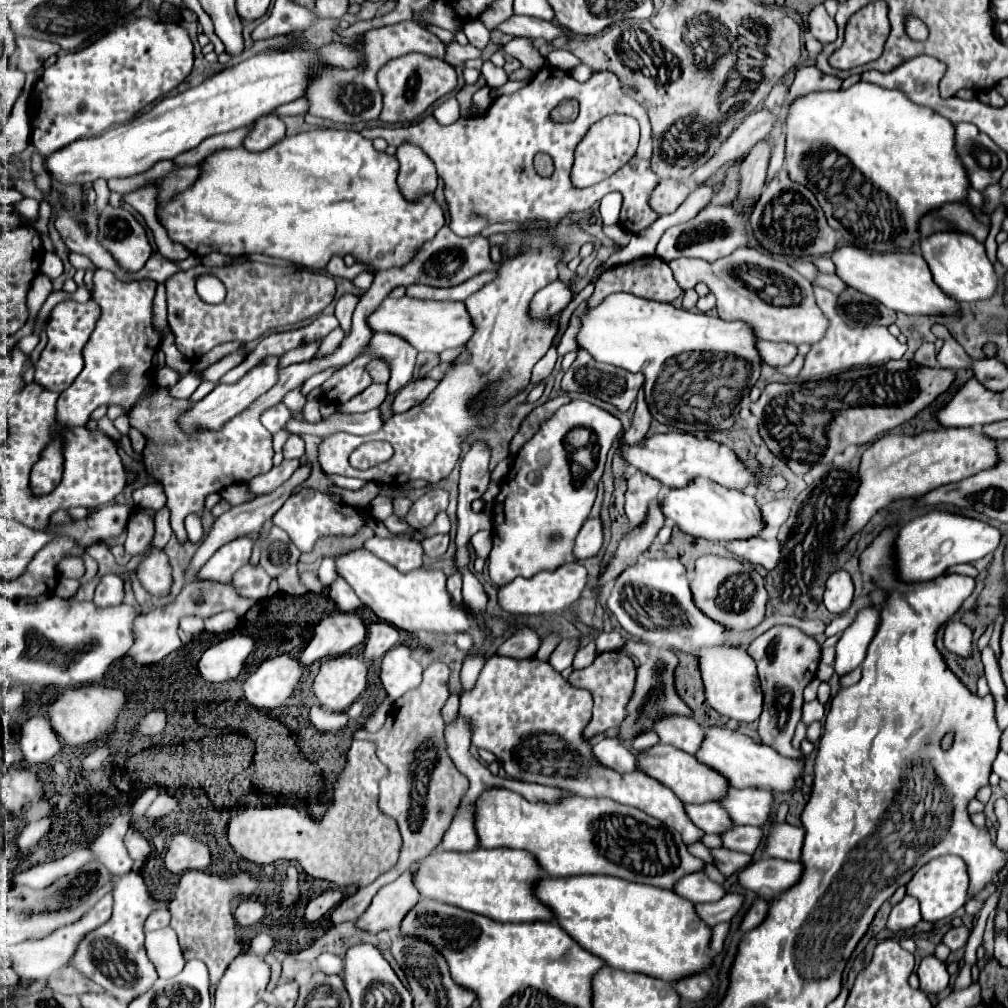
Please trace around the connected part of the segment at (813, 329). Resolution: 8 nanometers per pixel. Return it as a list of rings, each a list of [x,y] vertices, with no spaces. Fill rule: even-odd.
[[[738,248],[736,252],[732,252],[730,256],[718,260],[718,262],[706,262],[706,260],[698,260],[698,258],[678,258],[678,260],[672,260],[670,262],[670,268],[674,272],[674,278],[676,282],[680,284],[680,288],[688,290],[688,288],[694,288],[698,282],[704,282],[716,296],[720,296],[720,318],[722,320],[744,320],[748,322],[756,336],[760,340],[772,340],[772,342],[790,342],[790,344],[816,344],[822,340],[822,336],[826,334],[830,322],[826,320],[826,316],[822,314],[822,310],[818,308],[816,300],[814,300],[814,294],[812,294],[812,284],[800,276],[792,266],[788,266],[786,262],[778,260],[776,256],[768,254],[768,252],[760,252],[760,250],[746,250],[746,248]],[[746,264],[754,264],[754,266],[760,266],[764,270],[774,270],[774,272],[780,272],[782,276],[790,278],[792,282],[798,284],[798,288],[802,290],[802,304],[798,306],[772,306],[768,302],[764,302],[758,292],[750,290],[740,278],[738,278],[738,272],[742,266]]]

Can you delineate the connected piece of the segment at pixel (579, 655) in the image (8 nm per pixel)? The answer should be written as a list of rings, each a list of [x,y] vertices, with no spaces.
[[[588,642],[586,646],[582,646],[582,648],[576,652],[574,662],[572,662],[572,670],[582,670],[582,668],[588,668],[588,666],[594,662],[594,658],[596,658],[596,656],[598,656],[596,646],[594,646],[592,642]]]

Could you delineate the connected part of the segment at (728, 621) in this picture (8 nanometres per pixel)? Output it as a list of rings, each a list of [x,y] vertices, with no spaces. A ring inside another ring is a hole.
[[[708,554],[696,560],[696,576],[690,582],[696,606],[708,614],[712,620],[728,626],[734,632],[758,626],[766,616],[768,592],[764,588],[764,578],[756,568],[742,564],[738,558]]]

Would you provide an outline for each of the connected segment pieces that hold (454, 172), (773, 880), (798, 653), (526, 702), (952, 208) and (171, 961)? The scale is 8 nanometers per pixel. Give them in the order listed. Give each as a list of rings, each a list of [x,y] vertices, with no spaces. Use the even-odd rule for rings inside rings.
[[[544,66],[528,86],[500,96],[478,118],[458,118],[454,124],[442,126],[434,116],[426,116],[416,124],[400,128],[364,128],[364,138],[384,138],[388,144],[412,142],[420,146],[436,164],[438,176],[444,180],[444,194],[450,208],[450,228],[462,237],[475,236],[496,222],[514,222],[528,226],[532,222],[548,222],[548,228],[558,228],[560,222],[572,212],[590,210],[604,194],[620,192],[623,203],[620,225],[632,234],[648,228],[658,214],[648,206],[648,198],[658,184],[658,176],[650,170],[652,158],[652,126],[646,110],[622,90],[616,74],[606,70],[592,72],[588,82],[574,80],[568,72],[554,66]],[[573,99],[579,103],[579,115],[574,122],[556,124],[550,120],[552,108],[560,100]],[[610,114],[630,114],[640,122],[642,140],[636,156],[624,164],[614,176],[588,188],[576,188],[570,180],[574,166],[574,148],[582,142],[588,128]],[[544,152],[554,162],[552,176],[544,178],[534,168],[534,156]]]
[[[760,858],[742,870],[738,874],[738,880],[744,888],[754,890],[758,894],[764,894],[764,890],[770,890],[772,894],[780,894],[792,888],[794,884],[798,884],[802,872],[804,872],[802,862]]]
[[[772,626],[760,634],[748,646],[750,656],[756,660],[760,686],[764,692],[764,712],[760,716],[758,734],[762,744],[776,748],[782,756],[800,756],[800,750],[794,750],[790,740],[794,728],[802,718],[802,690],[816,676],[816,666],[820,660],[820,646],[814,638],[808,638],[800,628],[794,626]]]
[[[492,656],[474,688],[464,692],[460,697],[459,713],[470,719],[470,732],[472,732],[472,744],[476,748],[490,750],[502,760],[504,770],[508,776],[524,782],[538,782],[546,786],[558,786],[558,788],[568,788],[570,792],[584,796],[584,798],[612,798],[620,804],[628,804],[634,808],[640,808],[642,812],[662,820],[666,826],[678,830],[684,838],[684,844],[696,844],[702,842],[702,832],[698,826],[690,822],[686,816],[684,802],[678,800],[678,796],[666,788],[662,782],[642,774],[618,774],[614,770],[608,770],[604,766],[598,766],[598,762],[592,756],[592,746],[582,738],[584,726],[590,722],[592,716],[592,696],[588,690],[582,688],[572,688],[568,680],[564,680],[558,672],[550,668],[548,662],[540,662],[538,658],[528,658],[528,660],[514,660],[506,656]]]
[[[946,204],[946,208],[926,214],[920,222],[922,238],[932,236],[934,232],[966,232],[976,240],[986,242],[988,230],[988,224],[982,224],[968,204]]]
[[[172,928],[146,932],[146,950],[148,958],[154,962],[160,978],[174,978],[178,972],[182,972],[184,962],[178,962],[182,958],[178,936],[174,936]]]

